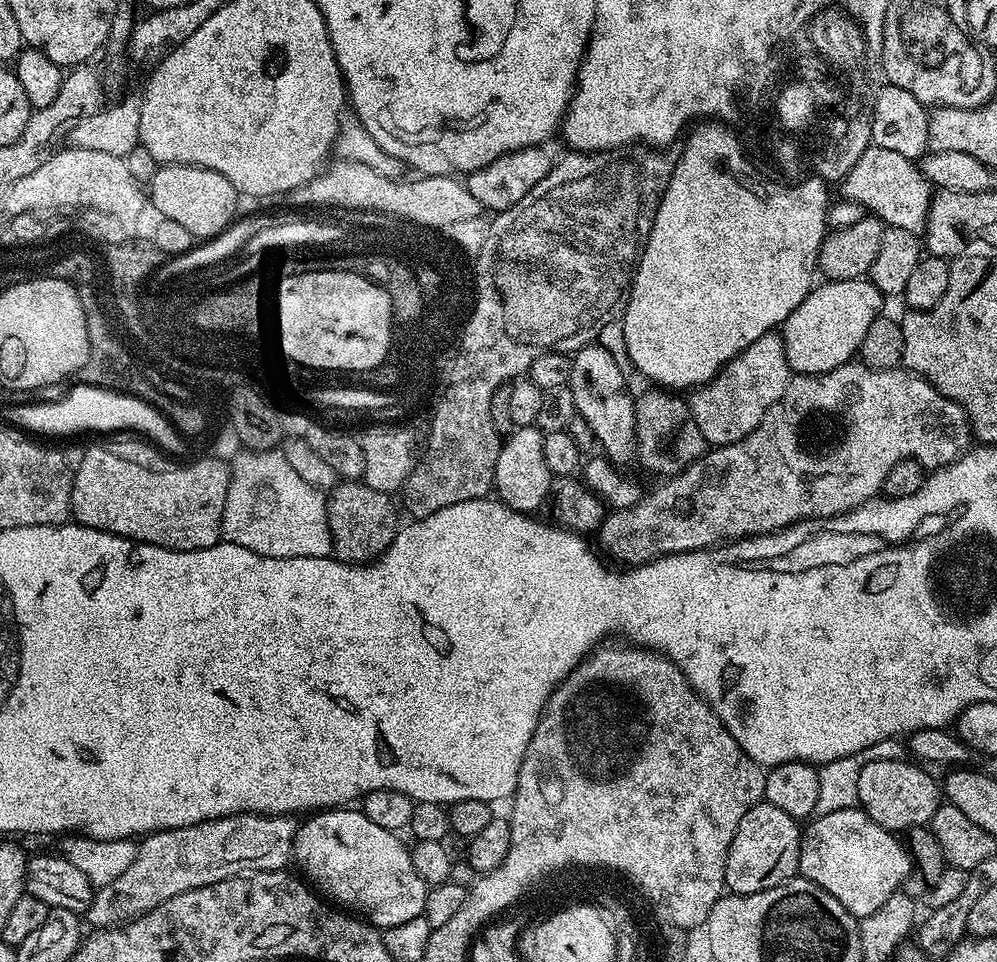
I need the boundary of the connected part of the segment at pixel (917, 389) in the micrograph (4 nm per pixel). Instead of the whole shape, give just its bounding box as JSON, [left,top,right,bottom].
[598,362,973,566]

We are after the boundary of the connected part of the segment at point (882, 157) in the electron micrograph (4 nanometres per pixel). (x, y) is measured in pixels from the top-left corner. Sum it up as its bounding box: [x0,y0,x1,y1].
[839,146,934,234]

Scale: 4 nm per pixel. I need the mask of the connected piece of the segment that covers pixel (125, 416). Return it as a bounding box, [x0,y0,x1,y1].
[4,386,182,455]

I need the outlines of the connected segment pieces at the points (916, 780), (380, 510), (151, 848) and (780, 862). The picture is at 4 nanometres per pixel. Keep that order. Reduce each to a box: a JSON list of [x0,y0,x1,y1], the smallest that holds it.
[[858,759,942,834],[327,480,398,565],[86,812,298,930],[724,802,801,896]]

